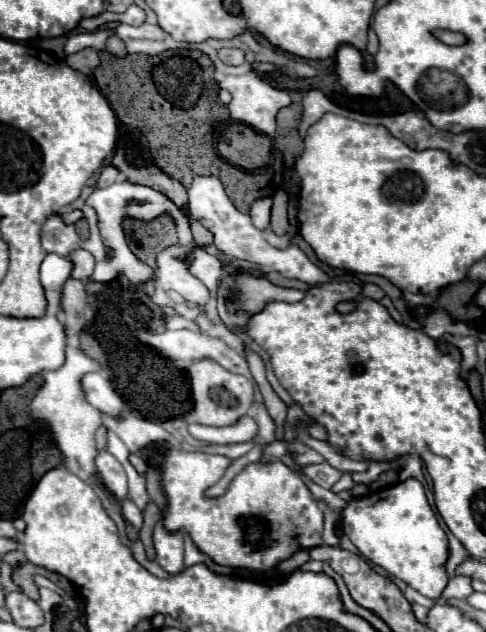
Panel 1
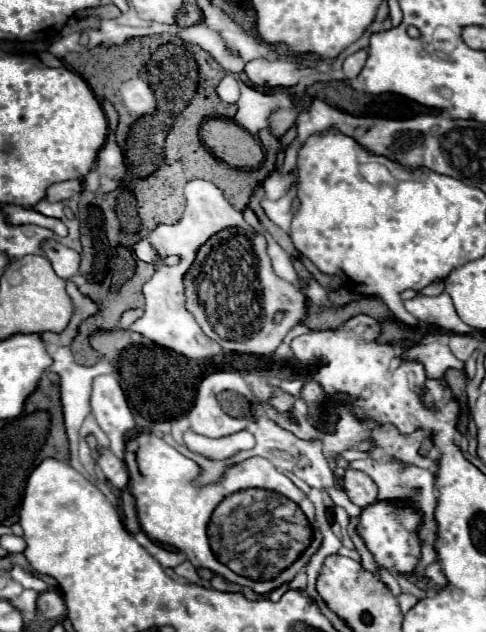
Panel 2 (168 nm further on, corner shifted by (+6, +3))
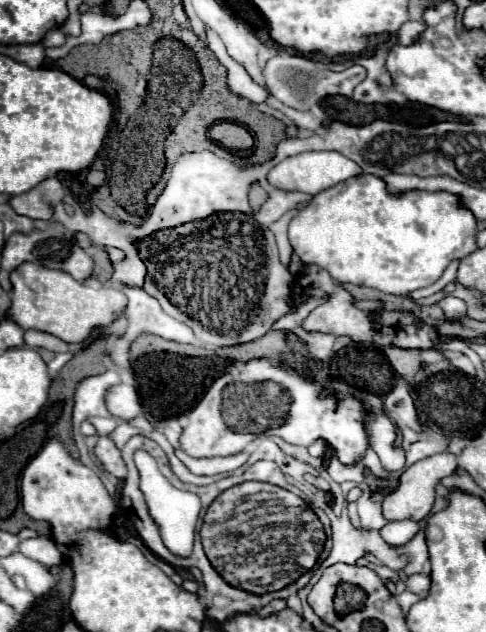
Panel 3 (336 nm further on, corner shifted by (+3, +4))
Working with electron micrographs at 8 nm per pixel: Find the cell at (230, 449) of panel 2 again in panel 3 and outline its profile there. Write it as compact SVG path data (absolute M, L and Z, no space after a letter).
M175 450L175 454L181 458L181 462L193 474L205 474L205 476L213 476L213 474L223 474L223 472L237 470L249 458L249 452L239 452L239 454L233 454L233 456L227 456L227 458L193 458L193 456L185 454L183 450Z

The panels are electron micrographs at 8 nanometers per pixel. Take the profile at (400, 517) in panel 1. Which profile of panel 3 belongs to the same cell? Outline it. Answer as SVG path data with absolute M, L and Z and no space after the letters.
M403 520L403 522L387 522L379 534L383 540L391 546L403 546L411 540L411 536L417 532L417 522L413 520Z

